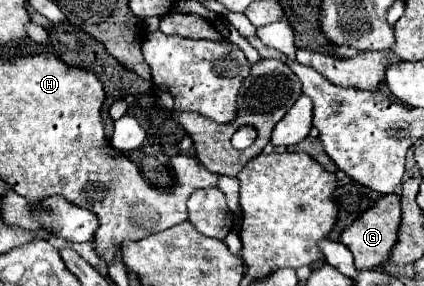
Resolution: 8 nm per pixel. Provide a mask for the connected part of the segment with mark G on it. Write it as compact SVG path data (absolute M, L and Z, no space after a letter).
M387 194L373 208L369 208L361 218L357 218L343 234L341 242L353 252L355 266L359 270L381 266L389 260L393 246L397 244L397 232L401 226L401 198L397 194Z

